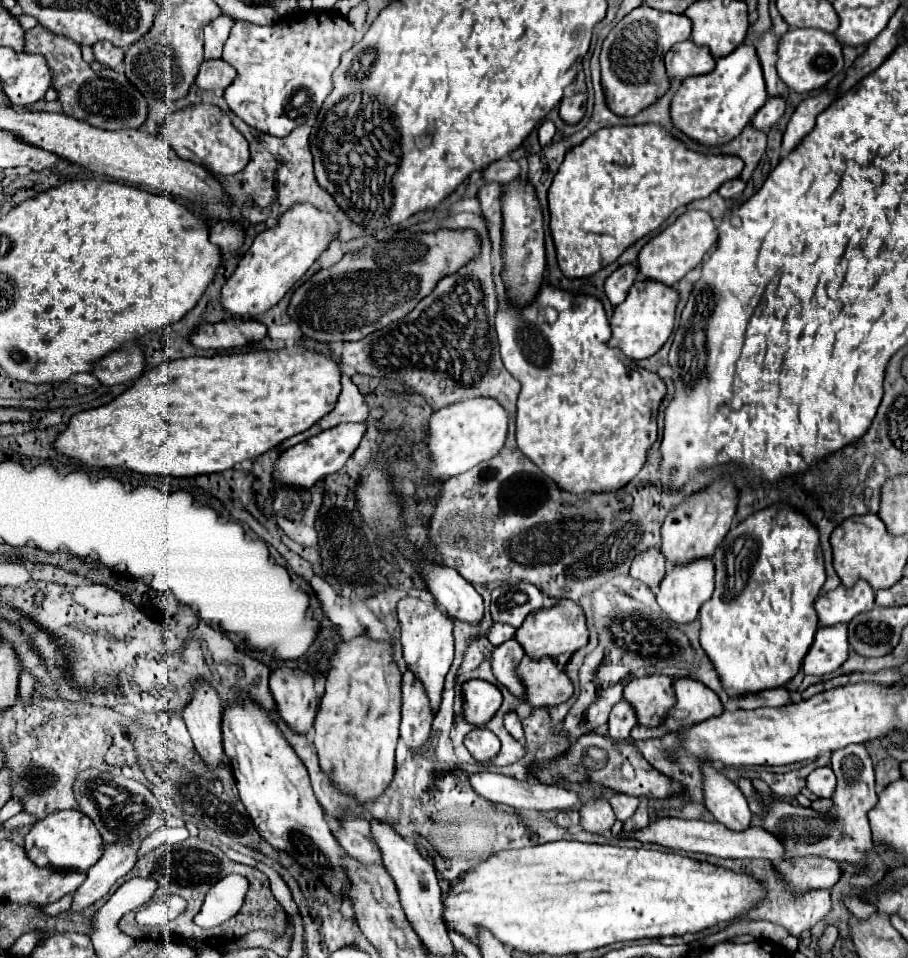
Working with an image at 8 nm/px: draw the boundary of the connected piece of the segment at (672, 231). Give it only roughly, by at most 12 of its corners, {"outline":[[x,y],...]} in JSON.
{"outline":[[689,210],[641,248],[639,272],[673,286],[715,242]]}

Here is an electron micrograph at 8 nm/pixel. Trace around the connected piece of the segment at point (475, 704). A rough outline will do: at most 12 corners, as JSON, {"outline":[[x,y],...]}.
{"outline":[[485,680],[463,684],[463,718],[487,724],[501,692]]}

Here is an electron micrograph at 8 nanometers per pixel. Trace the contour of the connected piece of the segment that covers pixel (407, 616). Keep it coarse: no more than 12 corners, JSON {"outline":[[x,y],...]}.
{"outline":[[417,596],[397,602],[407,668],[441,704],[453,620]]}

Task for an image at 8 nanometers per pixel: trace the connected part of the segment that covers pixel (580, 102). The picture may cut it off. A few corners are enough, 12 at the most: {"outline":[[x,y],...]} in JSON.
{"outline":[[583,92],[563,98],[559,106],[567,124],[577,124],[585,114]]}

